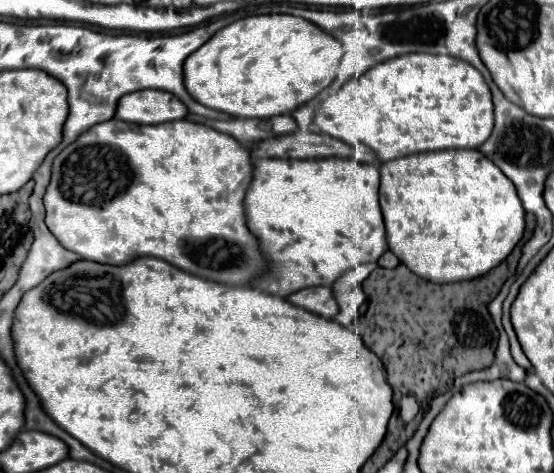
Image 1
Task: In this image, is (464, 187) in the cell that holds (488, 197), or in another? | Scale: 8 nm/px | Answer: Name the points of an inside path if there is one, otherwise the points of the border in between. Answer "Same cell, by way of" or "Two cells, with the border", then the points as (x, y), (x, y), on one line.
Same cell, by way of (476, 192)

